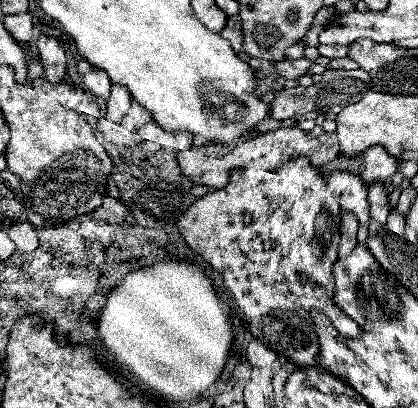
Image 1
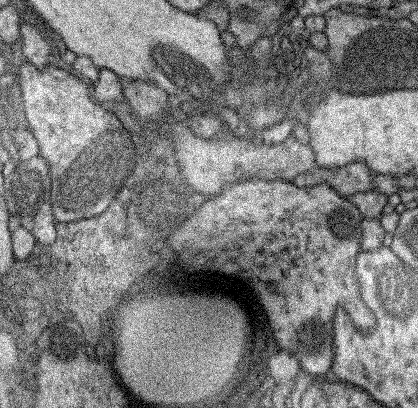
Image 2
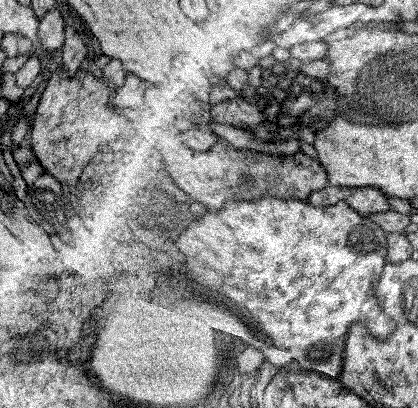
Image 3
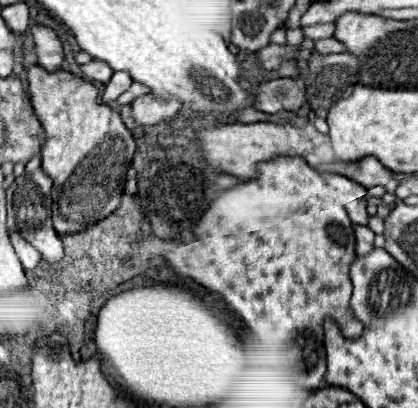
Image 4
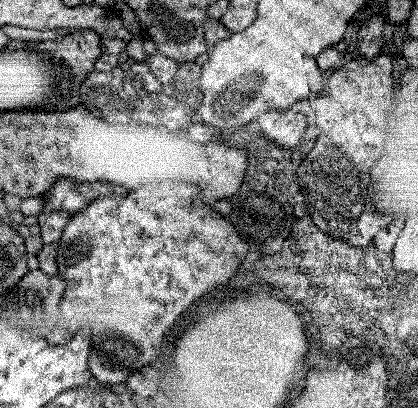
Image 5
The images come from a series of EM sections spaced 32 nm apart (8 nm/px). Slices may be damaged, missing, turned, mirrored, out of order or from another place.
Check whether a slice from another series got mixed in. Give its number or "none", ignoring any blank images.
none

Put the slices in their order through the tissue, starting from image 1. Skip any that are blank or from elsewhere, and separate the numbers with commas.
1, 4, 5, 2, 3

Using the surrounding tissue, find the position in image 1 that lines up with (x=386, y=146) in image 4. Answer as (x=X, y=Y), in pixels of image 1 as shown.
(x=394, y=135)

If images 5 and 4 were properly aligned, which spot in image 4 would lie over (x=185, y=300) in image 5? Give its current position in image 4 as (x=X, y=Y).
(x=228, y=294)

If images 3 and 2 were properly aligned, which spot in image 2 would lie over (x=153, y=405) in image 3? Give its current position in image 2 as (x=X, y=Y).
(x=163, y=404)

